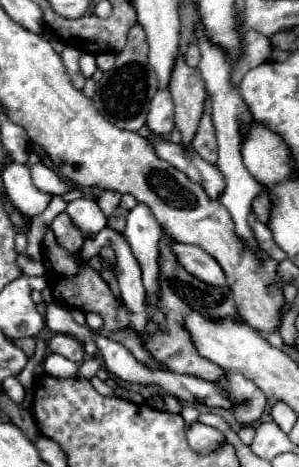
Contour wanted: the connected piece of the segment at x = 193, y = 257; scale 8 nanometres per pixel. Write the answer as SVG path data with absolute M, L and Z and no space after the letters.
M173 242L173 252L179 260L179 264L193 276L197 276L199 280L205 280L207 284L213 286L225 286L225 272L219 266L219 262L207 254L203 248L199 246L191 246L191 244L181 244L181 242Z

